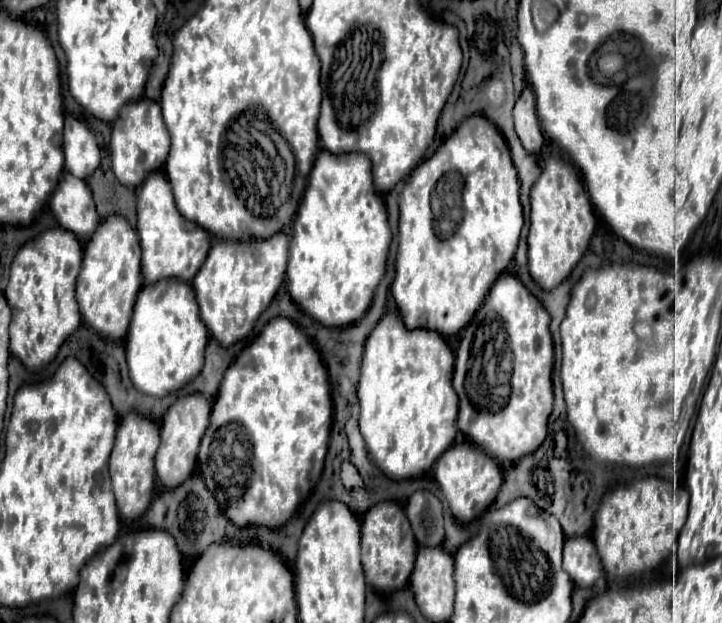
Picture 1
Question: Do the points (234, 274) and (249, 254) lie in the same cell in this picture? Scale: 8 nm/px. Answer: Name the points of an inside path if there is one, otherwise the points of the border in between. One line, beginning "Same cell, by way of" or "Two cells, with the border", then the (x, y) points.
Same cell, by way of (241, 264)

